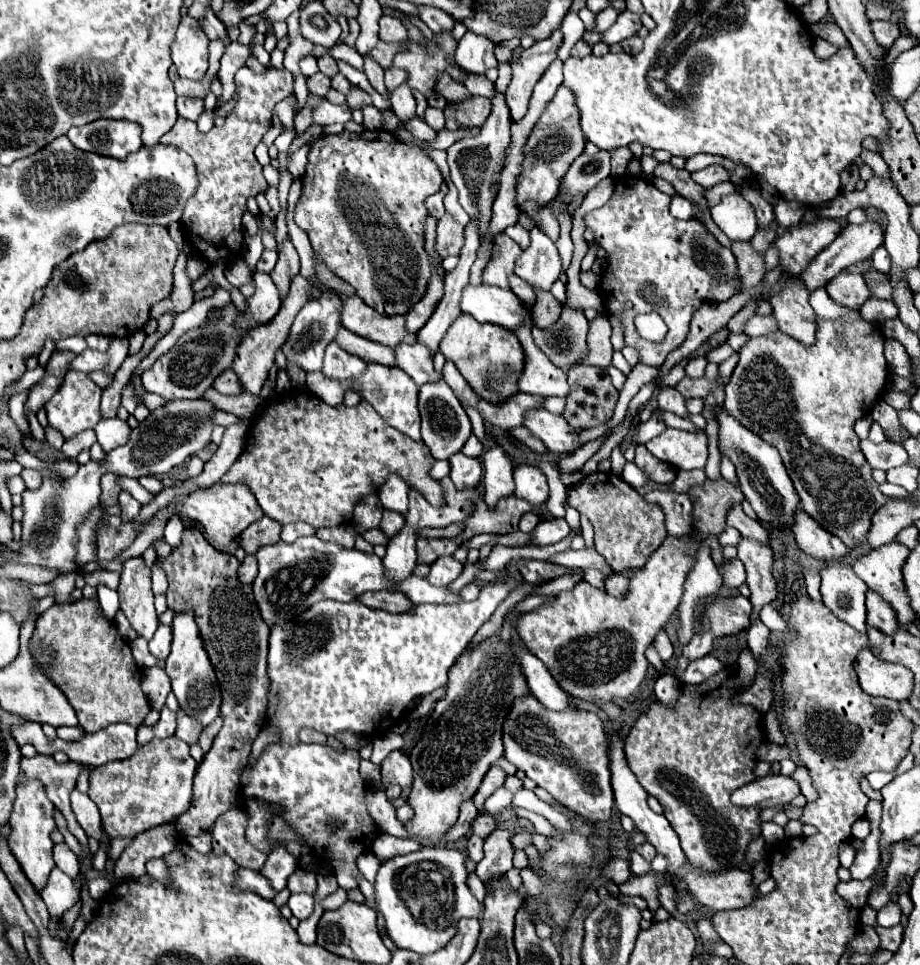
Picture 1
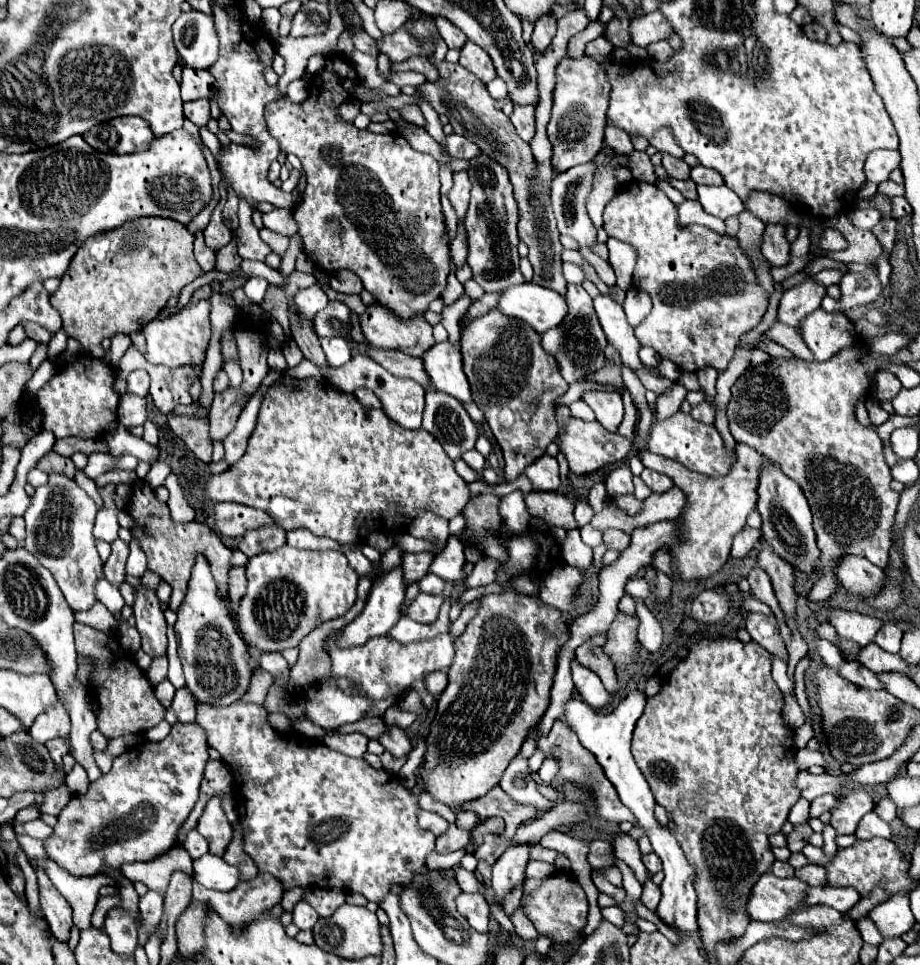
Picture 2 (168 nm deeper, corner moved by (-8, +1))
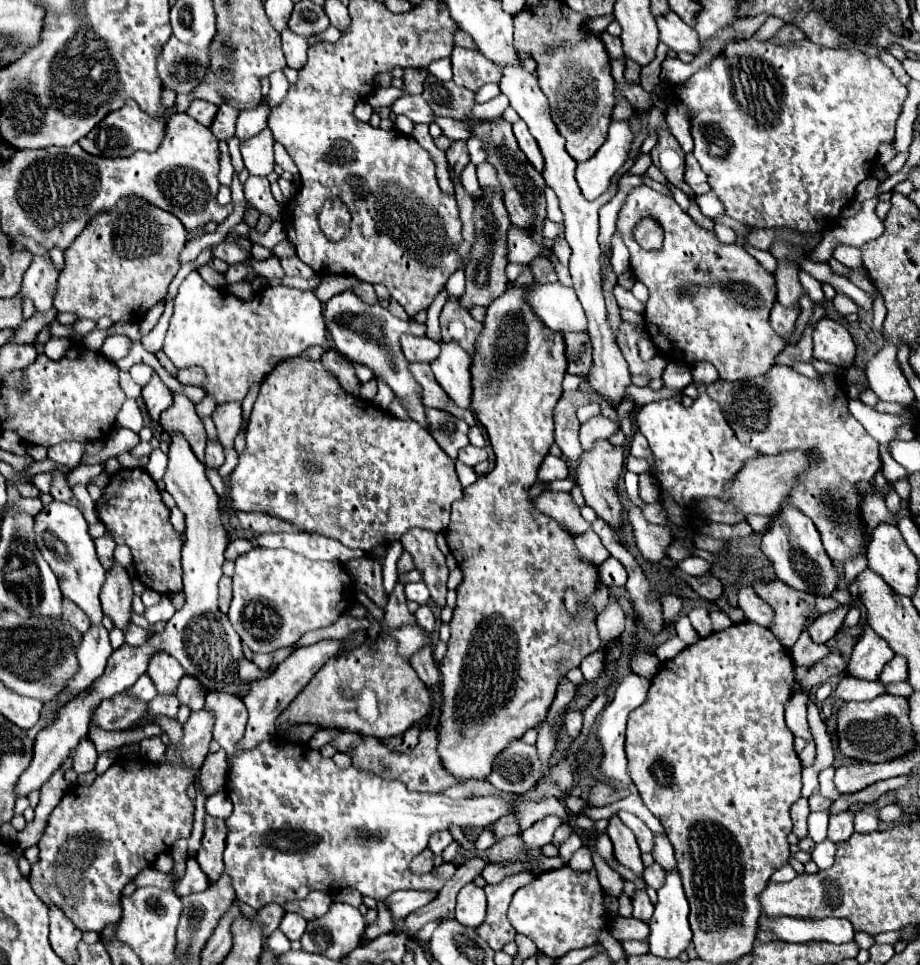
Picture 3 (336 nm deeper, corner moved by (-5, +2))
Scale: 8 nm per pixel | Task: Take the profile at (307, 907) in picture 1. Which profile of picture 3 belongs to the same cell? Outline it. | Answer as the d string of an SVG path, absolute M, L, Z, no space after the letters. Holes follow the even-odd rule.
M284 914L278 930L288 938L288 940L300 940L306 928L306 920L296 914Z

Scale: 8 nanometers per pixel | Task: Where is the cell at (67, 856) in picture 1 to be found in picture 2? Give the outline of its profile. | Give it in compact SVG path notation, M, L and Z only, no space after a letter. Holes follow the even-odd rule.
M177 723L163 741L143 741L115 757L111 771L91 783L85 795L73 795L57 817L53 835L45 839L49 859L73 875L97 875L107 865L103 845L97 847L97 843L111 843L113 869L123 863L151 861L165 853L173 847L181 823L197 803L201 769L209 759L207 749L205 733L197 723Z

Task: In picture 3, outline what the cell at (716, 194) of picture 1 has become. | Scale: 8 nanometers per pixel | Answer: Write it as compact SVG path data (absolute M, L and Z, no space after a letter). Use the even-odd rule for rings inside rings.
M714 192L696 196L696 204L700 206L702 214L708 218L716 218L718 214L724 214L724 206L720 206L720 200L718 200L718 196L714 196Z

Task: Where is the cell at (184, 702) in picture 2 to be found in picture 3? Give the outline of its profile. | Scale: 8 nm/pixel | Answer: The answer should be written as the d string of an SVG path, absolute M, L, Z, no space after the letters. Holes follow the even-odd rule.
M184 676L176 690L176 698L180 700L180 704L188 704L192 712L196 712L204 708L206 692L202 692L202 686L198 684L198 680L194 680L194 676Z

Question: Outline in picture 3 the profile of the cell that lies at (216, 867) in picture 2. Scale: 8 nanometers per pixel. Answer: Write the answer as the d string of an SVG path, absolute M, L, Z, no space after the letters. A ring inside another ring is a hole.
M194 858L188 860L188 868L186 868L184 876L176 882L174 892L178 896L188 896L188 894L194 894L194 892L202 892L206 888L208 888L206 874L200 870L200 866L198 866L198 862Z

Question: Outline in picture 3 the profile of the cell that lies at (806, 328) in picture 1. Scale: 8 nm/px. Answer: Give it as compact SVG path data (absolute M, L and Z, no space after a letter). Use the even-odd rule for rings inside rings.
M822 318L814 328L814 358L824 360L842 368L850 368L854 362L856 344L850 336L850 332L830 320Z

